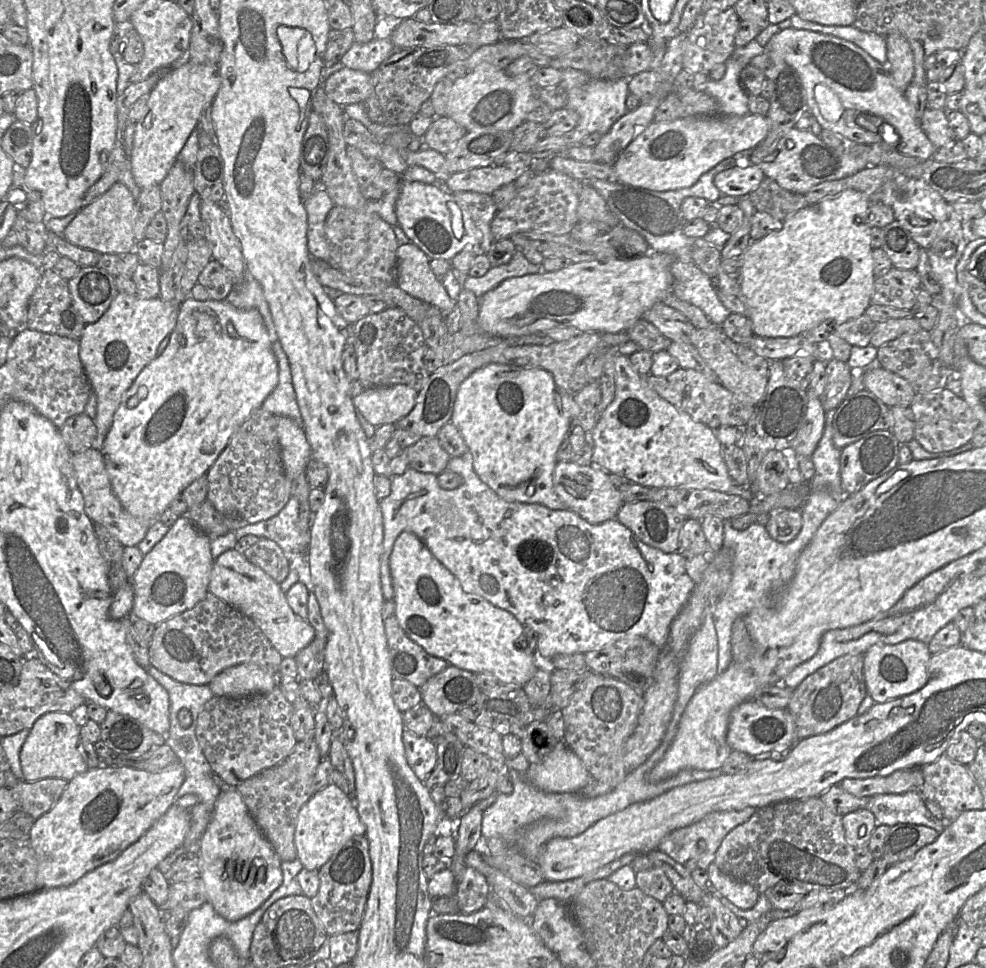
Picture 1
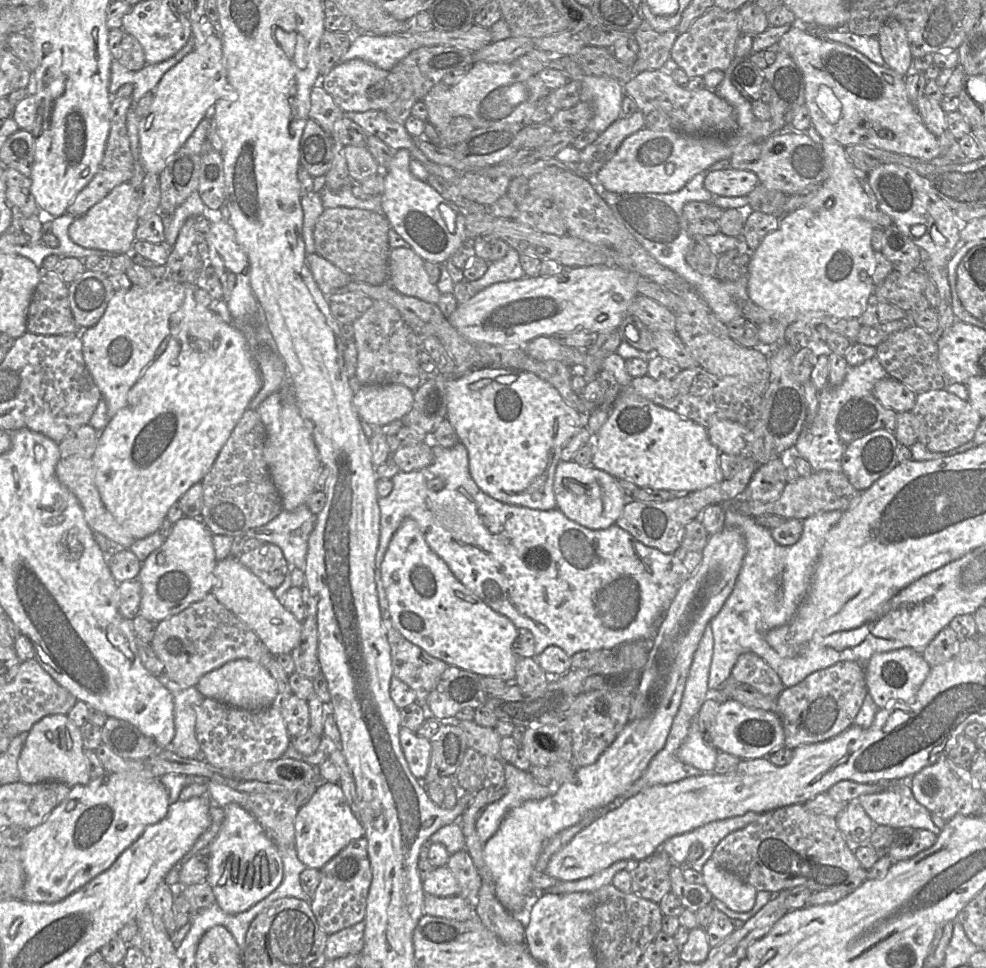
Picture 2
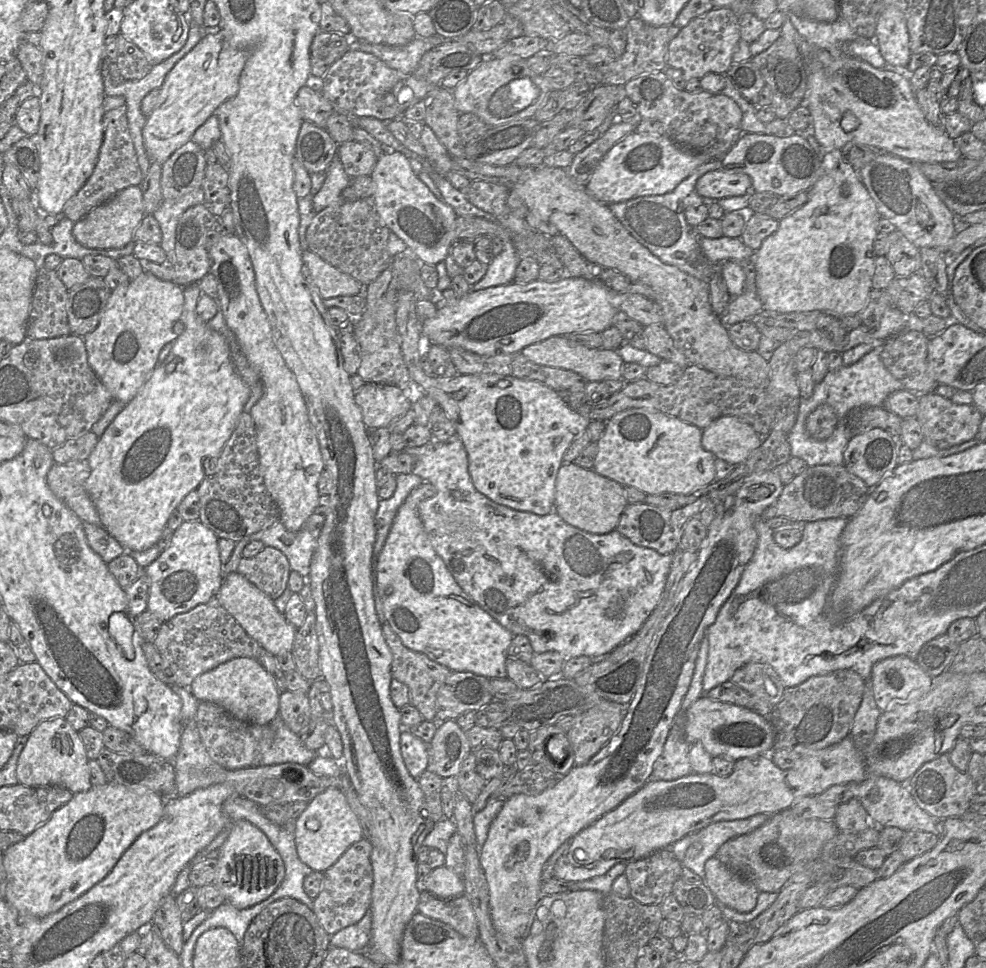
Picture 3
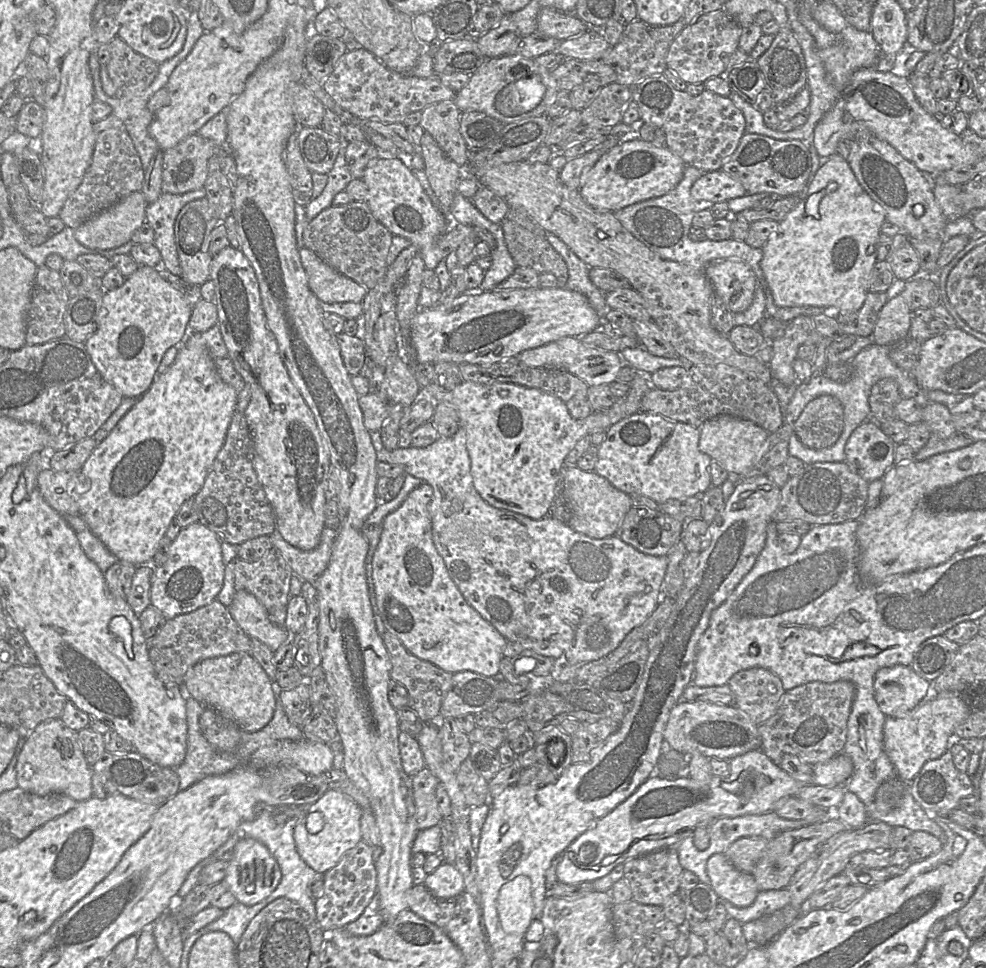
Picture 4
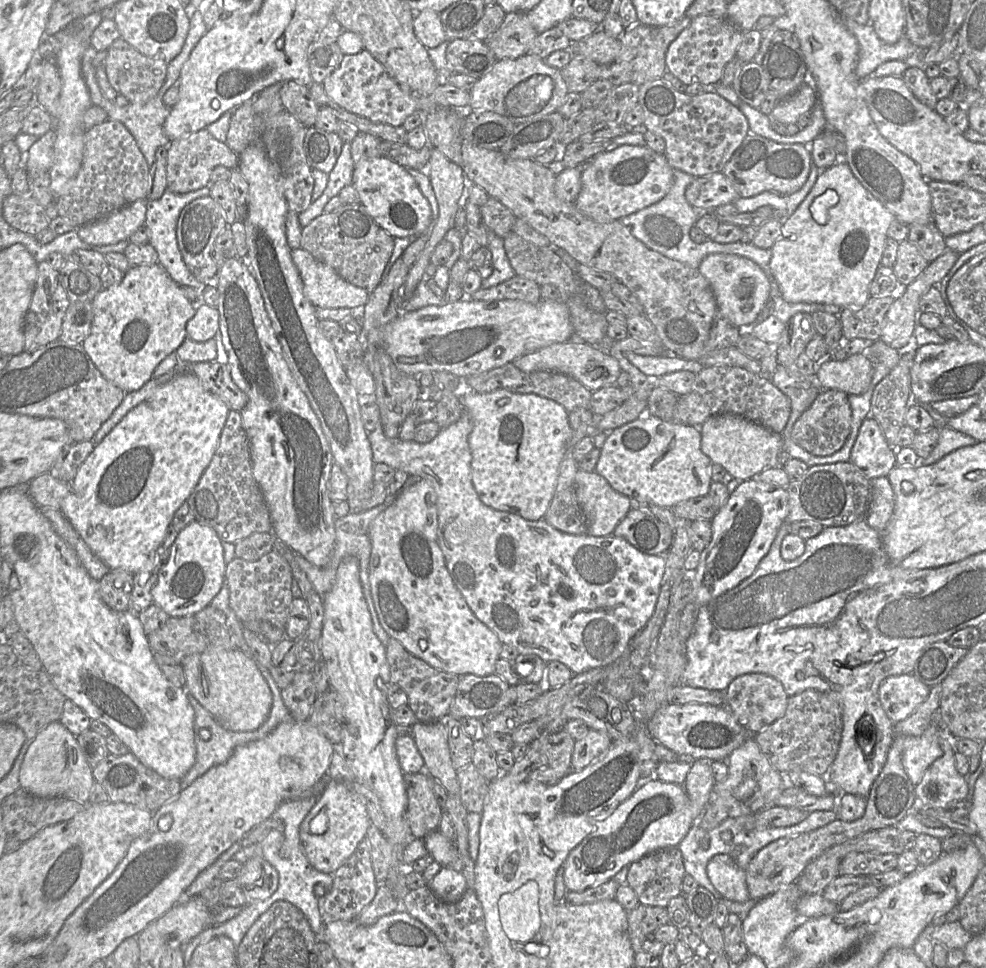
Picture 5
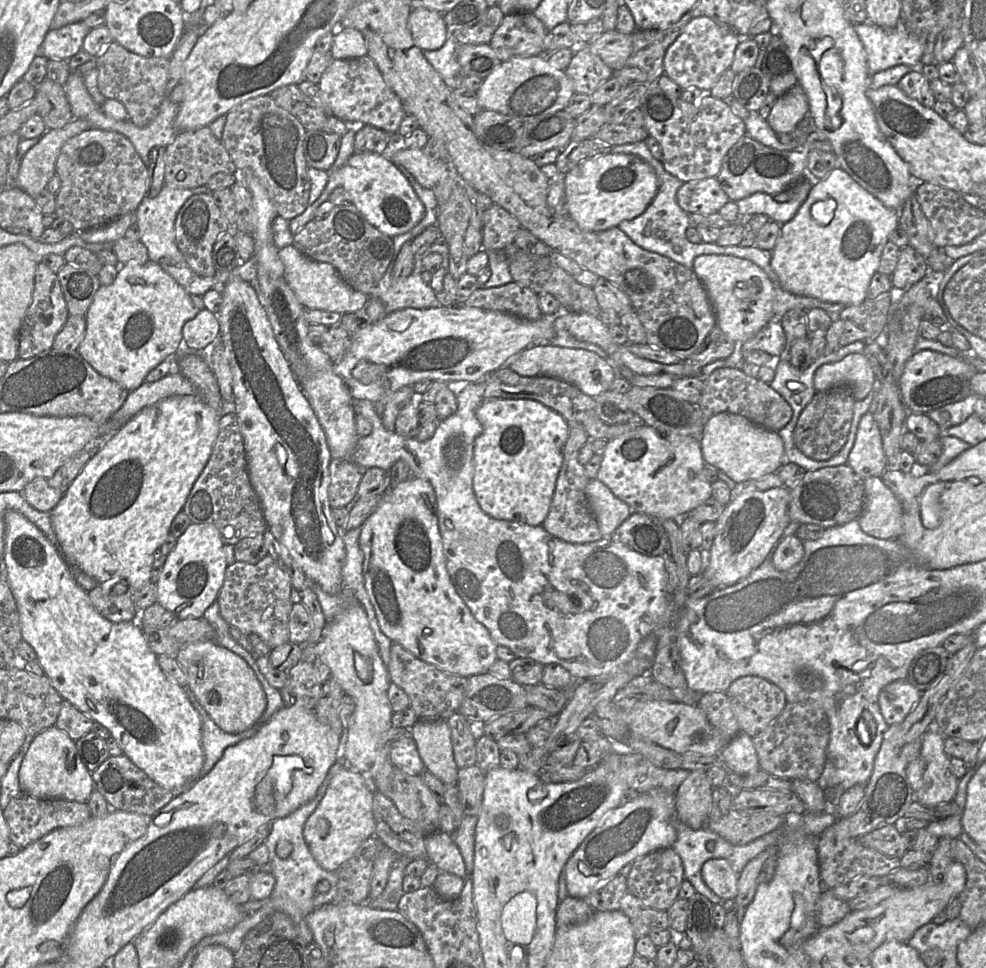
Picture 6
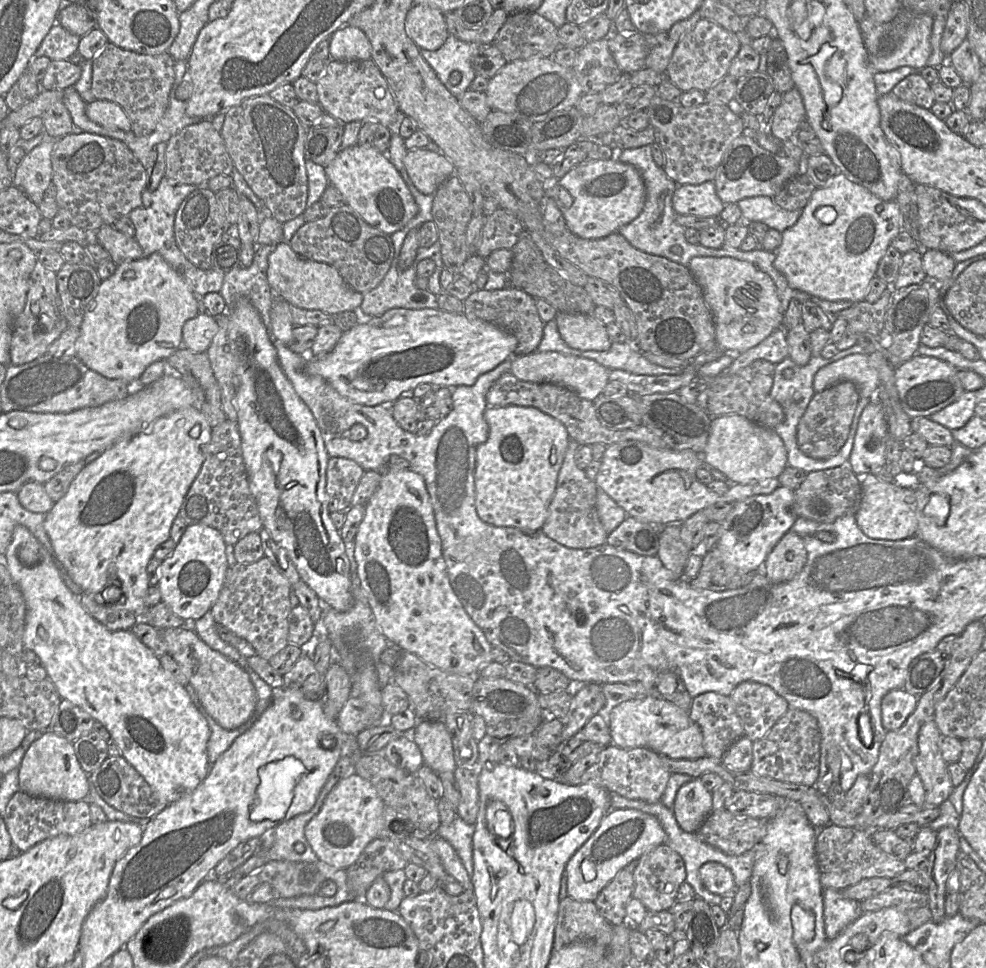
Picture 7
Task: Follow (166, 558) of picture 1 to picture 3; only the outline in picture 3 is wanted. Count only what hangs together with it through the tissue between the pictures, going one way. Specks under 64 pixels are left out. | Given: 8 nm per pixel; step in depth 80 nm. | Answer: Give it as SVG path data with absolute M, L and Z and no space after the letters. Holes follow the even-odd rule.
M200 520L183 521L173 532L169 546L143 569L149 584L147 610L166 622L215 598L224 580L218 539Z

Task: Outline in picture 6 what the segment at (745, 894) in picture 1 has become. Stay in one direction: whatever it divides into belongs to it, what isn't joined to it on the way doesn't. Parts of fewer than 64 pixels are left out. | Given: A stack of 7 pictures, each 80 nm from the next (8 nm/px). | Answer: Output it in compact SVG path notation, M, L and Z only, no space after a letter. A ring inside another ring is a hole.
M722 858L707 860L701 869L706 885L721 899L734 900L737 895L739 874Z

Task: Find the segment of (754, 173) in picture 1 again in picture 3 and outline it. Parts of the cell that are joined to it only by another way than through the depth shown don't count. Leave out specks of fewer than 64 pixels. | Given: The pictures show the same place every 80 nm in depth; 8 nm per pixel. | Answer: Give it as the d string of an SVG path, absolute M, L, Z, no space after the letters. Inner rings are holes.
M723 170L707 172L697 180L695 190L702 198L720 200L751 195L752 182L744 173L727 173Z

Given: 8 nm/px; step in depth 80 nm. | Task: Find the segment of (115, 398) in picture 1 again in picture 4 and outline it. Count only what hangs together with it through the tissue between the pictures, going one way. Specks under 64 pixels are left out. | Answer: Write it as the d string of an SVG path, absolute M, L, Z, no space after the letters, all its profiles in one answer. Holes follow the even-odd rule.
M139 266L121 287L104 292L97 330L85 341L86 349L101 376L123 397L140 398L155 381L166 351L181 344L189 335L193 307L180 290L161 276L158 268L150 266Z

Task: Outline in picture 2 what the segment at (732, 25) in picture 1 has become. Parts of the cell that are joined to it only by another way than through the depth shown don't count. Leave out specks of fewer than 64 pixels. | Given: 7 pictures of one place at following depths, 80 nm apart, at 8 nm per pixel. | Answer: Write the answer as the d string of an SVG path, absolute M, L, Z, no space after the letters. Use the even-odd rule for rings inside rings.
M715 6L693 21L687 31L679 34L671 50L671 59L691 79L710 71L725 71L735 57L735 45L740 35L737 11L724 11Z

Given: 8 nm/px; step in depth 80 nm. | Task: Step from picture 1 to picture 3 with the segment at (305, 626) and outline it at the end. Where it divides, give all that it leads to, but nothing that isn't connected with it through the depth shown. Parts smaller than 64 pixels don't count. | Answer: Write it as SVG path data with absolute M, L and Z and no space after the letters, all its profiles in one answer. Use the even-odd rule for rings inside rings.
M238 572L227 574L216 597L245 632L261 647L277 656L292 650L297 628L275 607L274 601Z

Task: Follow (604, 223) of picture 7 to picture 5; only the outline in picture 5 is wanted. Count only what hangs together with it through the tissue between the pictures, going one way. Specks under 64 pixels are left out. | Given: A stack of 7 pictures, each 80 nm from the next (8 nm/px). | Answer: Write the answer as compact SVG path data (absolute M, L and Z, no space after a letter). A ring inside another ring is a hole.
M622 145L612 151L598 154L583 165L581 191L575 201L576 208L586 217L598 223L610 223L662 200L673 185L673 169L665 155L657 154L647 146Z

